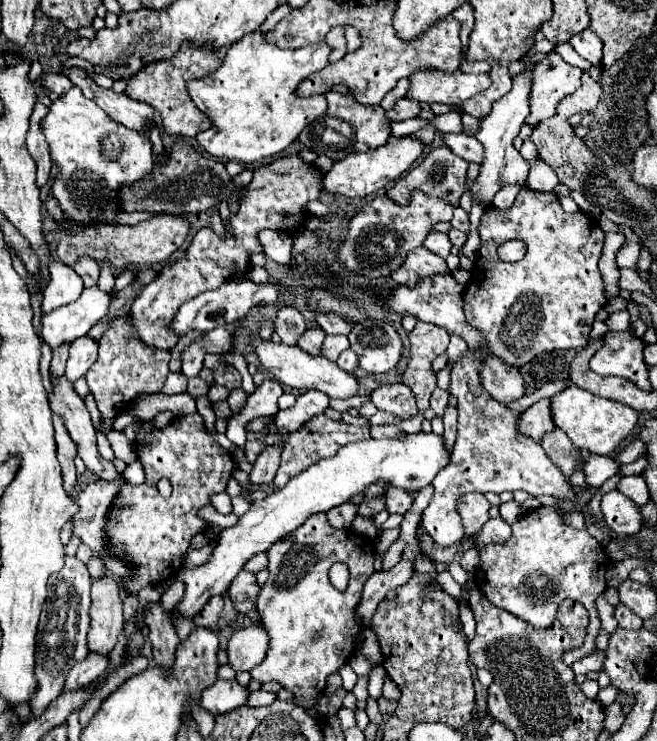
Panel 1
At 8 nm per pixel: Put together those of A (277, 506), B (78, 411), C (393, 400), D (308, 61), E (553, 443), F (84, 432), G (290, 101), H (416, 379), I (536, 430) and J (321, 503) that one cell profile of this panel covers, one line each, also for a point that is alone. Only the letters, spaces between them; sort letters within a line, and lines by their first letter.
A J
B F
C
D G
E
H
I

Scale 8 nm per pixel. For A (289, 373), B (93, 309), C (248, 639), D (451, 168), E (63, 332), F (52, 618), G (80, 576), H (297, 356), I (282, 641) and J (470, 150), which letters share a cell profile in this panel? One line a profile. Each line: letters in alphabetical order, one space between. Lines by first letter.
A H
B E
C
D
F G
I
J

